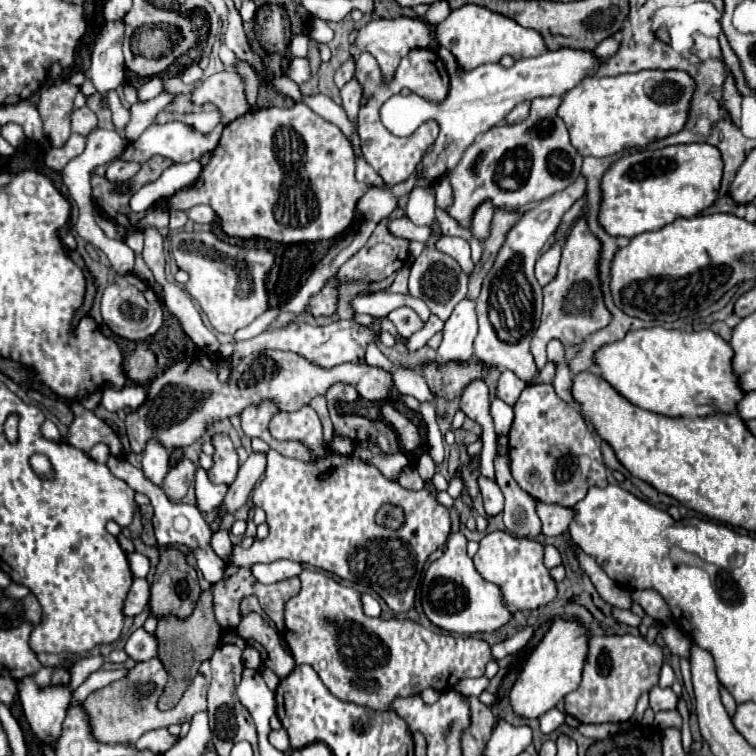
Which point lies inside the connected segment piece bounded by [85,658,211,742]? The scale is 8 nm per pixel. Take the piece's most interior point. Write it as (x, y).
(123, 711)

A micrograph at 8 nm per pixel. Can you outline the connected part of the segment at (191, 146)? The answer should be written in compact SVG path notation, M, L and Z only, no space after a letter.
M169 122L169 124L163 124L163 126L153 124L153 126L149 126L135 142L129 142L129 144L127 144L127 148L125 148L125 152L121 154L121 158L123 158L123 160L129 160L129 162L139 162L139 164L141 164L141 162L149 160L151 156L157 156L157 154L159 154L159 156L171 158L171 160L175 160L175 162L179 162L179 164L191 162L191 160L195 160L195 158L201 158L205 152L209 152L209 150L213 150L213 148L217 146L219 136L221 136L221 130L223 130L223 126L217 124L215 130L213 130L209 136L203 136L203 134L197 132L195 128L185 126L185 124L181 124L181 122Z

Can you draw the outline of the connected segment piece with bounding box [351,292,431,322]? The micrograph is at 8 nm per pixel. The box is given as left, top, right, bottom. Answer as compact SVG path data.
M371 294L371 296L357 296L351 300L351 308L355 312L363 312L363 314L371 314L371 316L387 316L391 310L401 308L401 306L409 306L413 308L425 322L429 318L429 308L423 300L417 300L413 296L401 296L401 294Z

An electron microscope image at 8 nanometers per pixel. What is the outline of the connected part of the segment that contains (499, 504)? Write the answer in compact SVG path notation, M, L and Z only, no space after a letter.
M479 476L477 484L479 484L479 490L481 490L483 502L485 502L485 512L489 516L499 514L501 508L503 508L503 494L501 494L499 486L491 478L485 478L485 476Z

